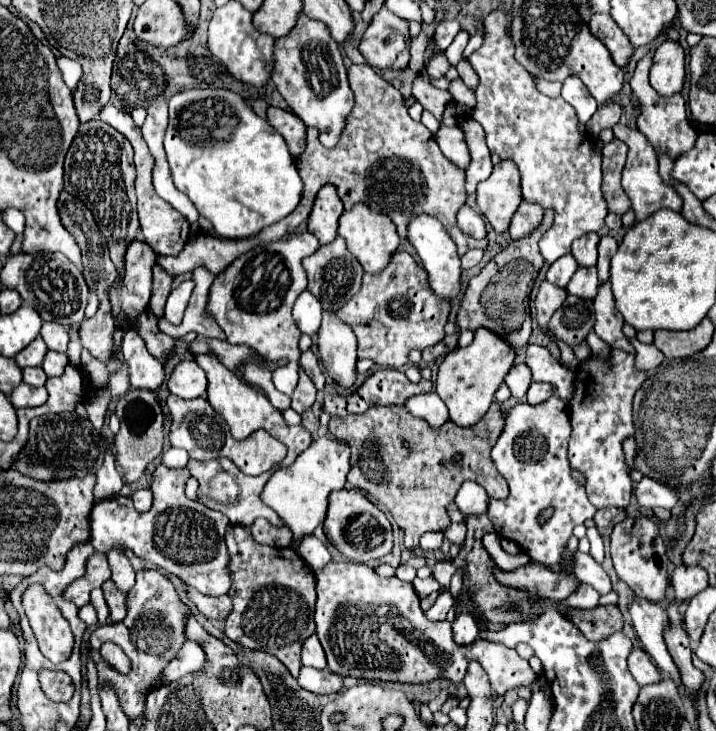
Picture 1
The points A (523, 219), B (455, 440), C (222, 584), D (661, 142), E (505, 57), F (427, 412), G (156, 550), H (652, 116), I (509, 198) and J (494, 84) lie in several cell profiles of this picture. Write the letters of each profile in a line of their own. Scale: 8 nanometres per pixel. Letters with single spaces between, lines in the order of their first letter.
A
B
C G
D H
E J
F
I

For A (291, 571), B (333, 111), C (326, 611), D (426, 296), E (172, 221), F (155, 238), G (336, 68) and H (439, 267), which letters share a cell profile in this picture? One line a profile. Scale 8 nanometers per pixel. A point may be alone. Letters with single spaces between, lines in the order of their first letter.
A
B G
C
D
E F
H

